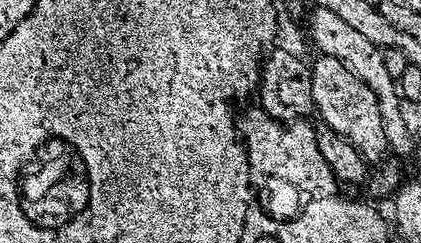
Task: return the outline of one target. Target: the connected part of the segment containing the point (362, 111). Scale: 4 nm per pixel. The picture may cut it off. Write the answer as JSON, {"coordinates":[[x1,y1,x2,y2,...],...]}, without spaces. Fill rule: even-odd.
{"coordinates":[[315,56,310,65,312,75,312,99,321,124,332,127,340,135,344,135,360,151,367,162,374,163,377,157,388,153,384,127,380,117,380,103,374,92,368,88,357,75,340,59,335,57]]}

